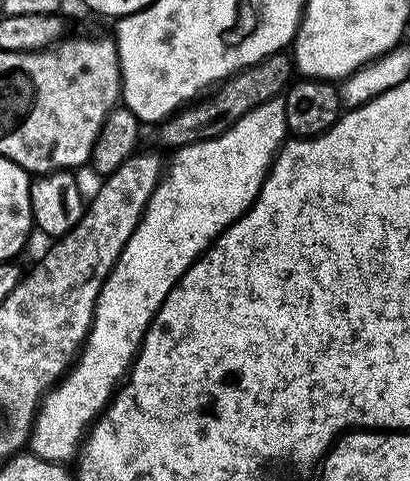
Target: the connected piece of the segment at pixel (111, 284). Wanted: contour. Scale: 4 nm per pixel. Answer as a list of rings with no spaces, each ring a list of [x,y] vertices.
[[[277,99],[249,110],[245,118],[241,118],[229,130],[225,130],[225,134],[217,138],[174,149],[172,156],[175,157],[166,165],[163,179],[159,181],[155,192],[149,198],[137,230],[133,230],[129,242],[125,242],[125,250],[121,250],[121,258],[117,258],[109,278],[105,278],[101,286],[101,294],[95,303],[95,317],[86,344],[83,345],[67,375],[43,397],[43,402],[39,405],[35,425],[31,427],[30,455],[62,465],[66,465],[67,460],[74,461],[78,457],[79,449],[91,425],[111,403],[111,397],[115,395],[119,385],[130,372],[135,356],[143,345],[145,334],[157,310],[161,310],[169,290],[173,290],[176,282],[215,243],[215,239],[233,221],[240,220],[253,206],[269,174],[271,164],[288,136],[285,106],[282,99]]]

